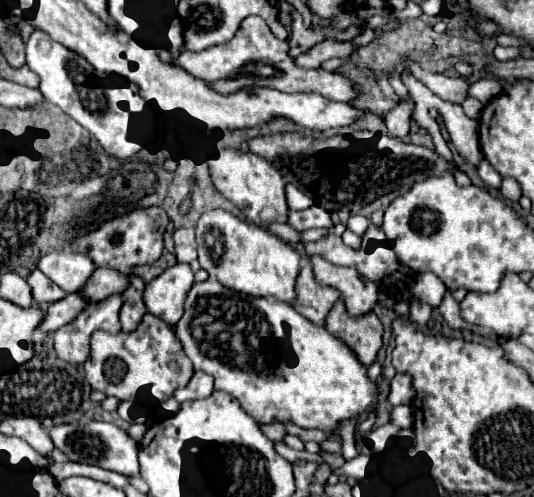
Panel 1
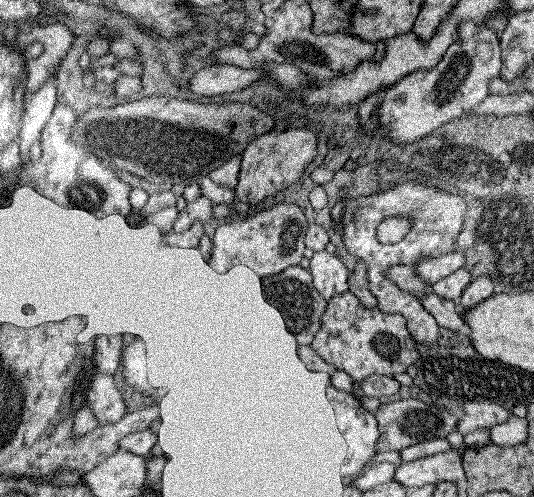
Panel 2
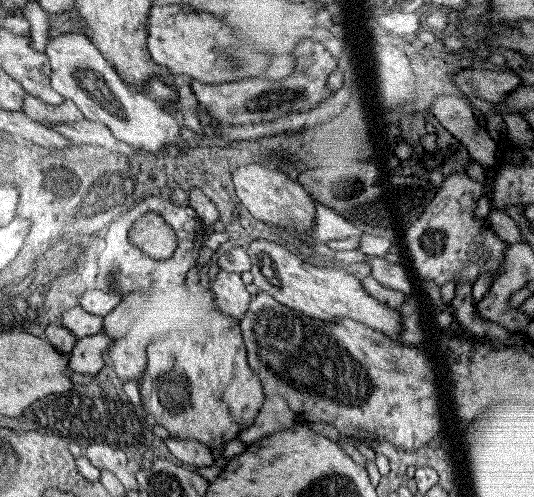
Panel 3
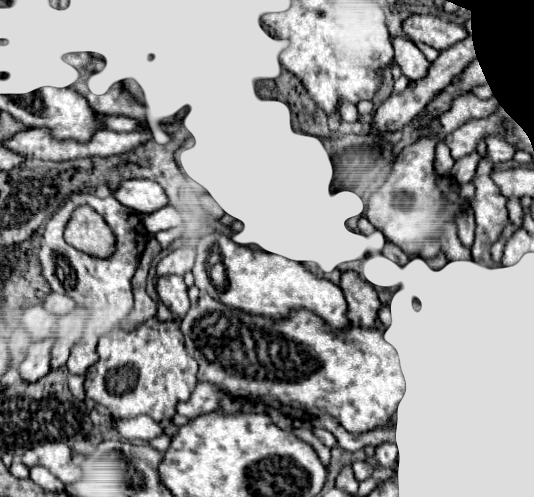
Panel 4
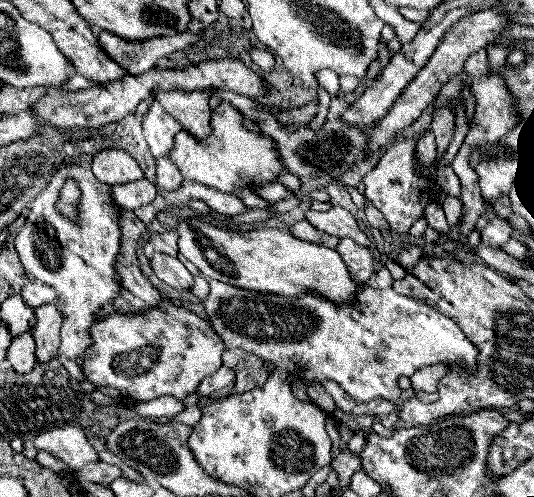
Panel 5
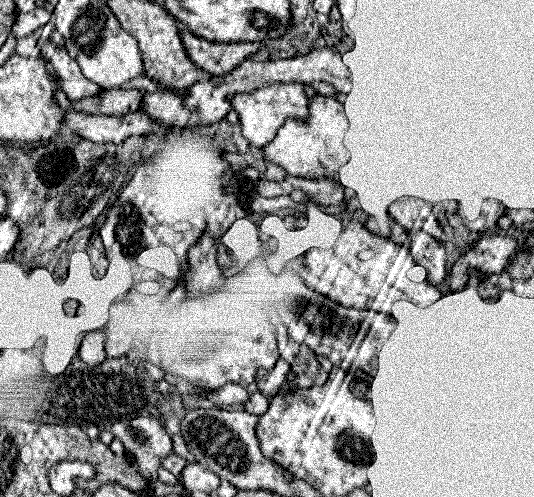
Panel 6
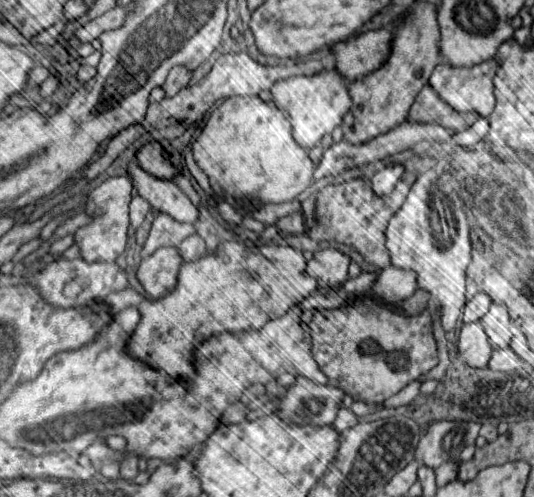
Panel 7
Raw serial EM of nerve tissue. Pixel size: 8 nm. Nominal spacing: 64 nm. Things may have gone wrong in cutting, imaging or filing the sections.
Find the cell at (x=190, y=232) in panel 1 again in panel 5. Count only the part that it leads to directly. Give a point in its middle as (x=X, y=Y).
(x=168, y=244)

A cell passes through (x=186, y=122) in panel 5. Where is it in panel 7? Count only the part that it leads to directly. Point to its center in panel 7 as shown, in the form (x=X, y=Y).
(x=314, y=105)

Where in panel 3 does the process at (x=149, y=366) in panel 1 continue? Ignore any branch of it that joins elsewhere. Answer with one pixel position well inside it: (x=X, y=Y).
(x=204, y=383)

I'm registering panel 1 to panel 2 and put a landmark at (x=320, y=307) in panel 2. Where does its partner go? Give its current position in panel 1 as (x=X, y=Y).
(x=183, y=329)

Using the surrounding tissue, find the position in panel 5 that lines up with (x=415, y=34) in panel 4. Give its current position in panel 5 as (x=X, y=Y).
(x=403, y=3)

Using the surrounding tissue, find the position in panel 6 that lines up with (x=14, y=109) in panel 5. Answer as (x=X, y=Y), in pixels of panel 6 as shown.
(x=101, y=107)

